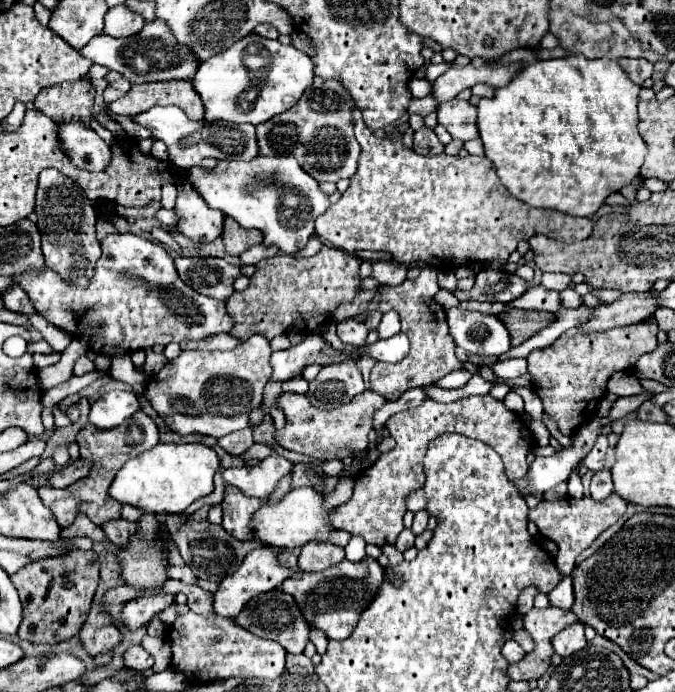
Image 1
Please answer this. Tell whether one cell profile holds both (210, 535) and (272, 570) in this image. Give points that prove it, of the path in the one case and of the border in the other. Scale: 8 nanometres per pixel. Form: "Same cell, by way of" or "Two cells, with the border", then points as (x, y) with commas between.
Two cells, with the border (219, 583), (227, 576), (235, 573), (236, 569), (243, 563), (244, 557), (252, 549), (258, 548), (262, 544)

